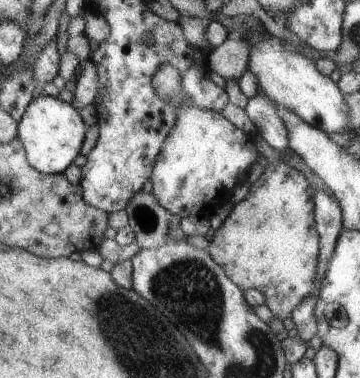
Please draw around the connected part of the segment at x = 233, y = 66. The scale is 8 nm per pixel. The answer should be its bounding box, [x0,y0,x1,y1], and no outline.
[208,37,249,82]

